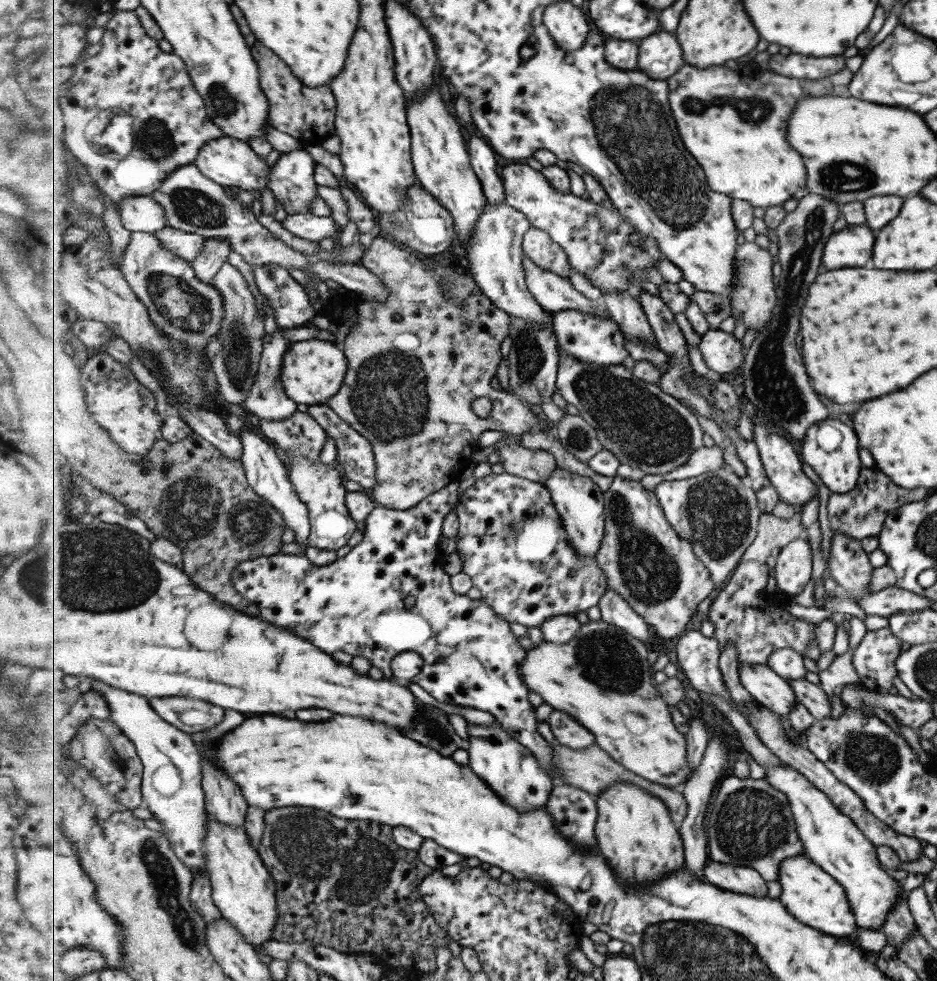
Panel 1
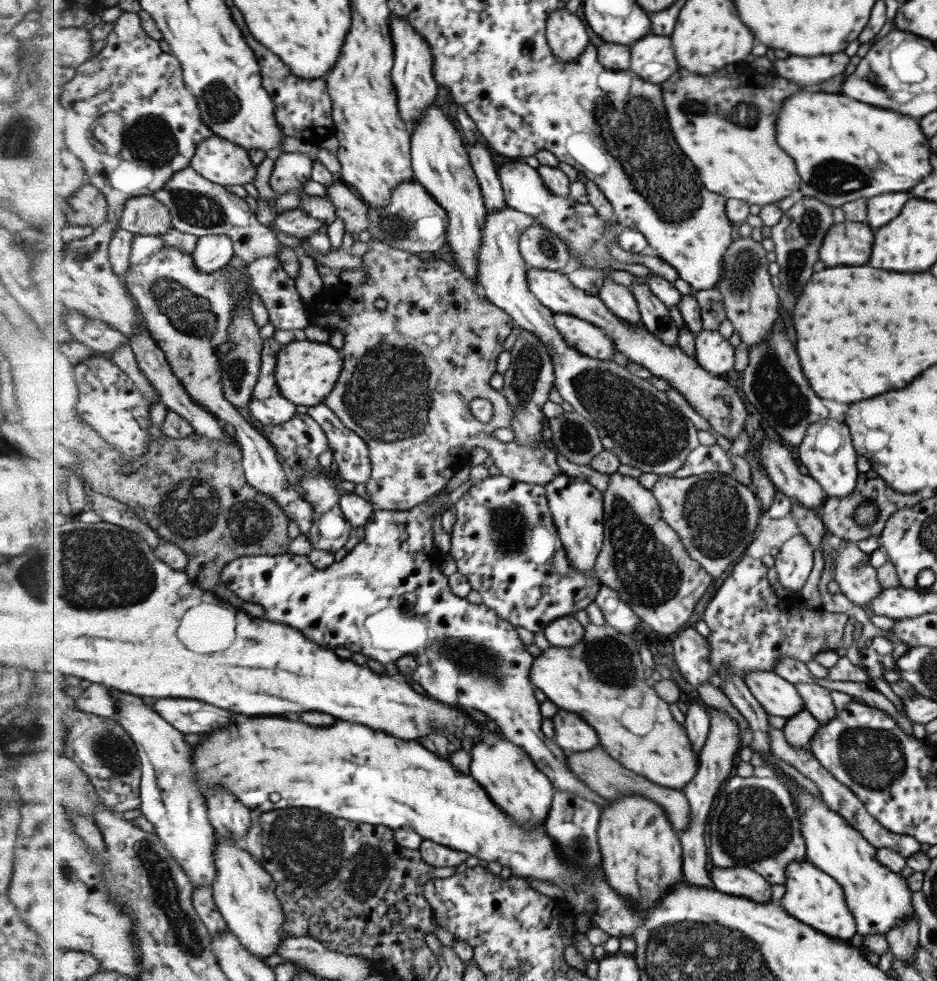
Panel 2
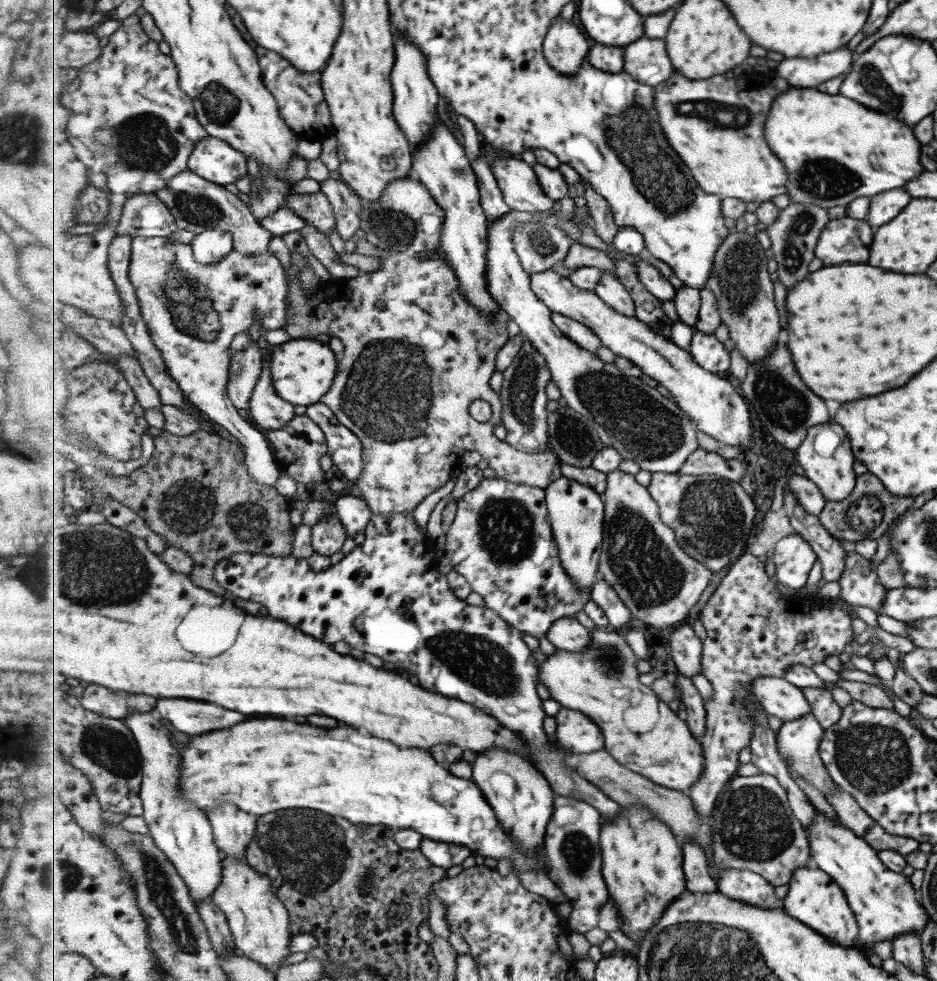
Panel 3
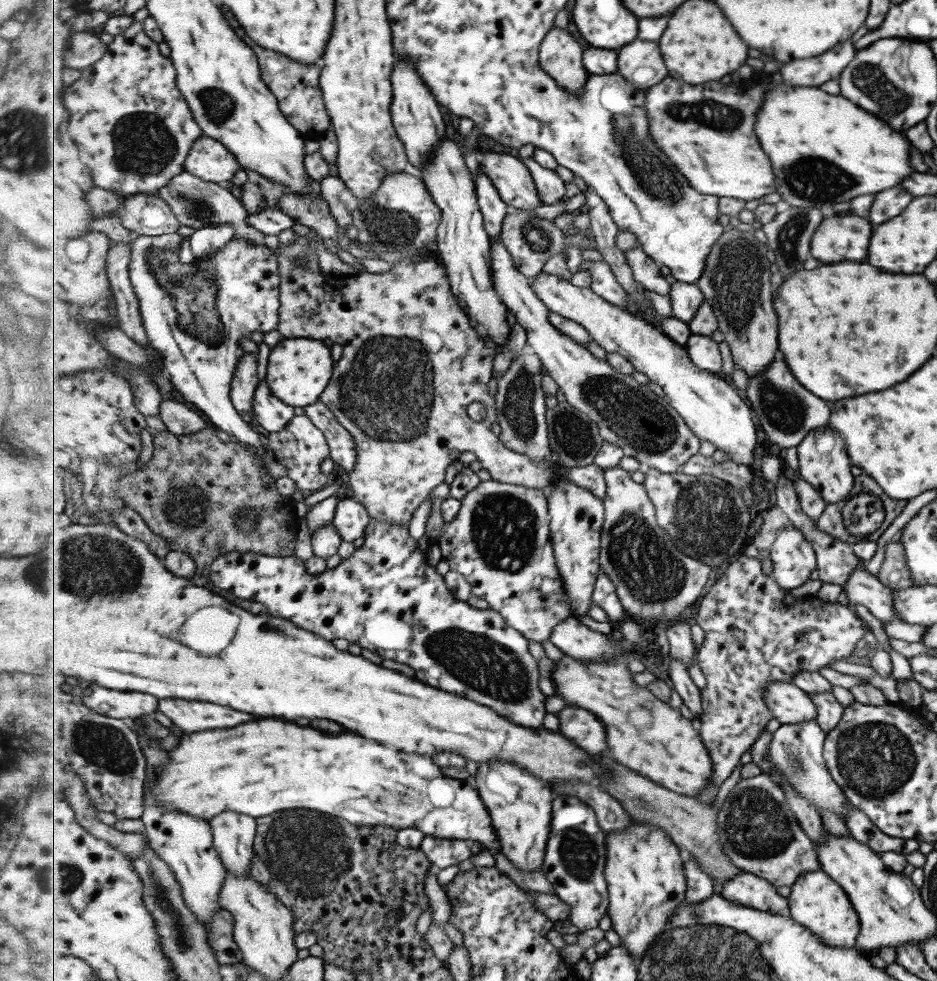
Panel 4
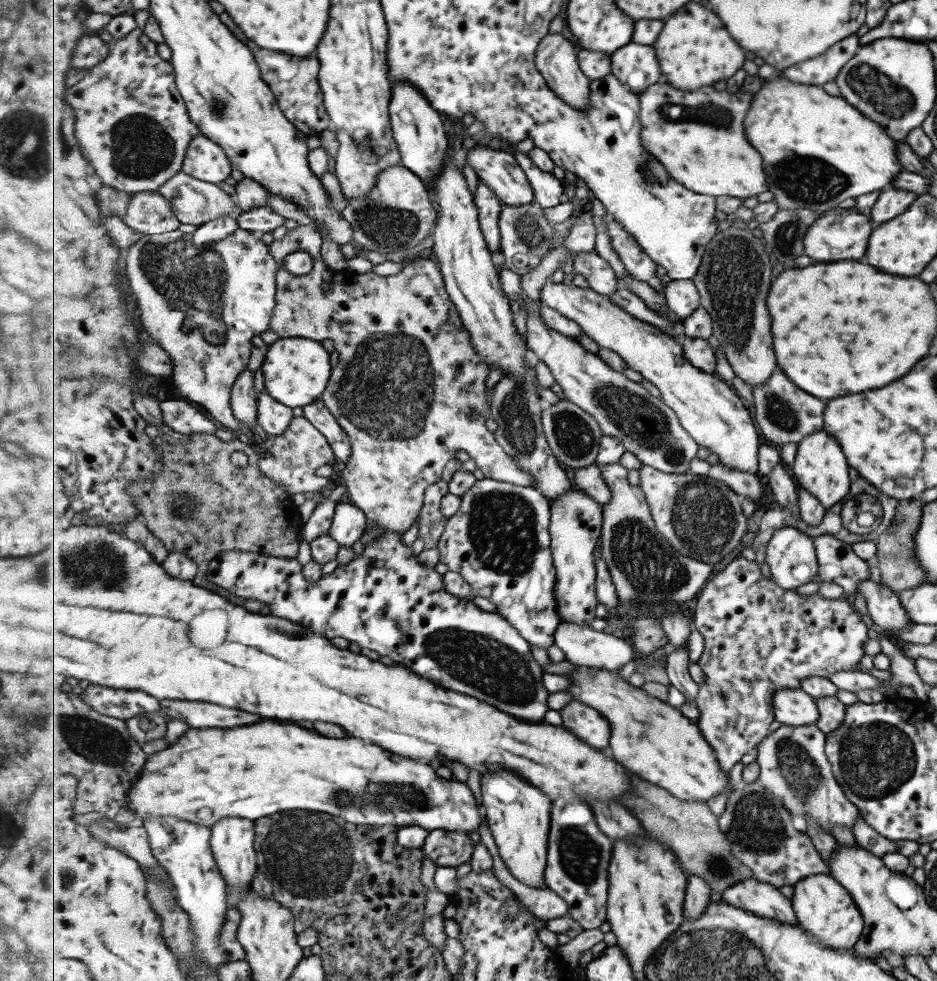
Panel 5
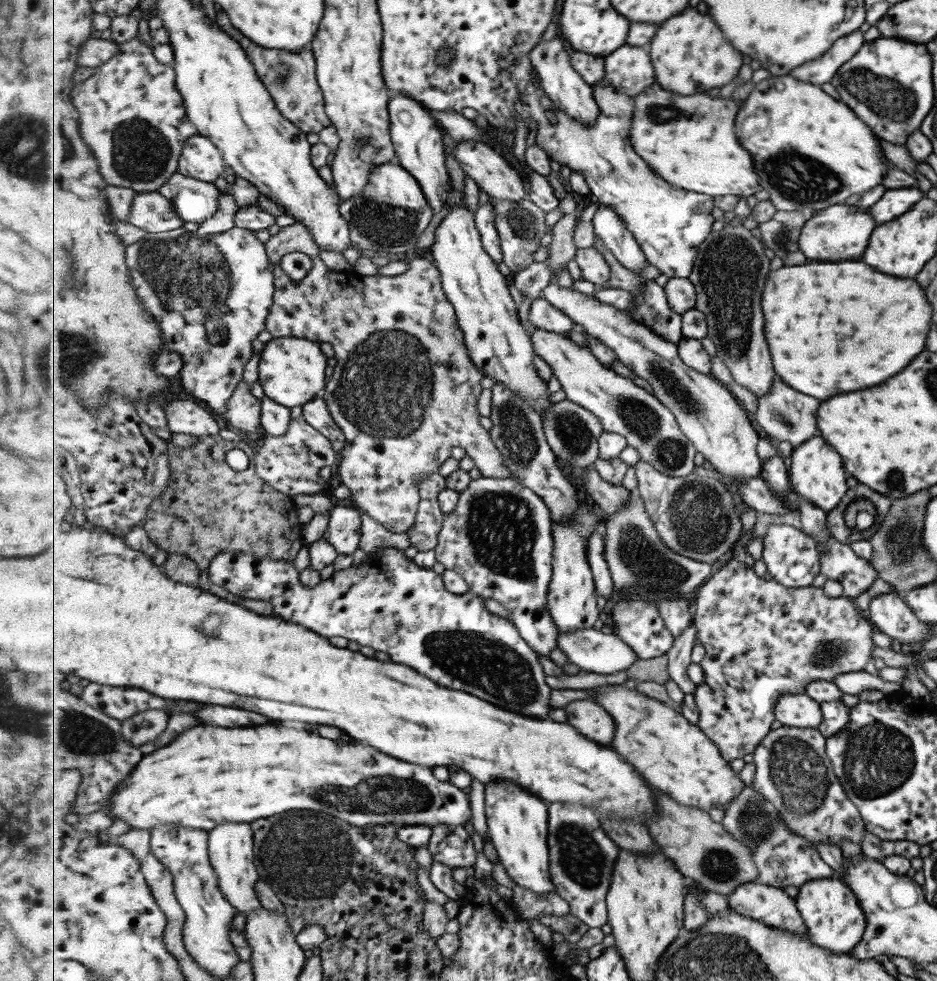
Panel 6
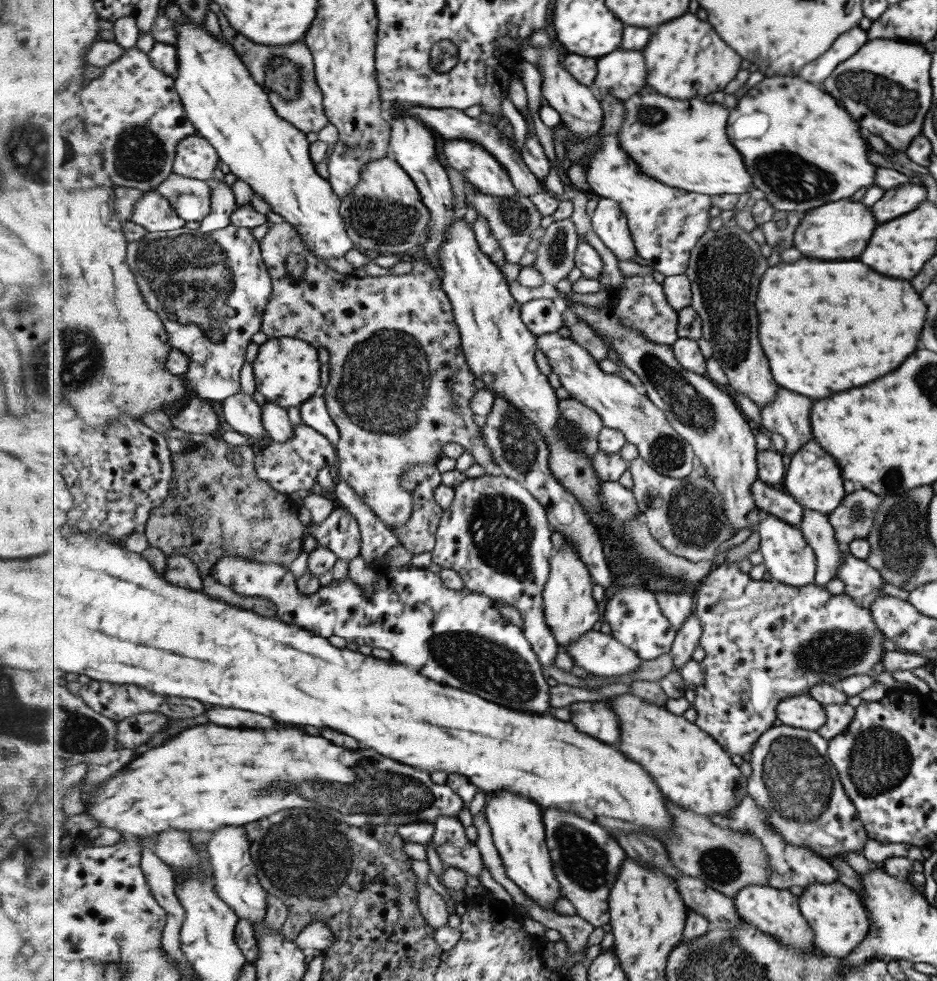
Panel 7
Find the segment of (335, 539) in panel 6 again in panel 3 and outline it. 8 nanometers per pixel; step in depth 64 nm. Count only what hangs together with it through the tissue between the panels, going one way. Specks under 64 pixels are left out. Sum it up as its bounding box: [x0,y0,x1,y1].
[334,495,373,538]

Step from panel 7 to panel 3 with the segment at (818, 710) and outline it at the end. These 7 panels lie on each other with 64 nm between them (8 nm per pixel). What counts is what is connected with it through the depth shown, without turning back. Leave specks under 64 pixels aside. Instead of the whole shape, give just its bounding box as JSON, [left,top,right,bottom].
[754,676,811,723]

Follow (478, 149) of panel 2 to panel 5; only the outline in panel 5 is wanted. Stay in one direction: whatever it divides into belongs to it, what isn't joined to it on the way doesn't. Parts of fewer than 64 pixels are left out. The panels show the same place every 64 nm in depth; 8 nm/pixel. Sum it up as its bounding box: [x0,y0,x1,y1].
[474,179,505,252]

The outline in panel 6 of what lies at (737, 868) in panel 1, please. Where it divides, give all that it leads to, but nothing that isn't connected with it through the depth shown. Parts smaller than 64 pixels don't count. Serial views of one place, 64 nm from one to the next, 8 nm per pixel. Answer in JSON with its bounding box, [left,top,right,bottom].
[727,881,809,936]

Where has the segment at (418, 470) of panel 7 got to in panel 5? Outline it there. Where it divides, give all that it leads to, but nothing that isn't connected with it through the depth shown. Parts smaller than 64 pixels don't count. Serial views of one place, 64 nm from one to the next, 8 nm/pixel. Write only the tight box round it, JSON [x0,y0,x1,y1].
[419,479,450,548]

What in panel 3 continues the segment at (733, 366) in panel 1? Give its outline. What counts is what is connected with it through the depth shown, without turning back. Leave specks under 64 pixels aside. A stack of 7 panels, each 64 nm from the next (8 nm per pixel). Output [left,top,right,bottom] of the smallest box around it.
[690,330,730,373]

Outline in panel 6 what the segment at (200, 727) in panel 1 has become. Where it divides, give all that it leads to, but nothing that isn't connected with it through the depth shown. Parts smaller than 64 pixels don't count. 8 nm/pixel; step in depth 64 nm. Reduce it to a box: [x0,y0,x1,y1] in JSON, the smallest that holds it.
[199,704,269,726]

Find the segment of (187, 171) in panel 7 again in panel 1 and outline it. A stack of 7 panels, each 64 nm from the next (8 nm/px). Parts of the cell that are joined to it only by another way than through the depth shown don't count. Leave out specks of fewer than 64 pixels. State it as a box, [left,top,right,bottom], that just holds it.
[195,136,271,191]

